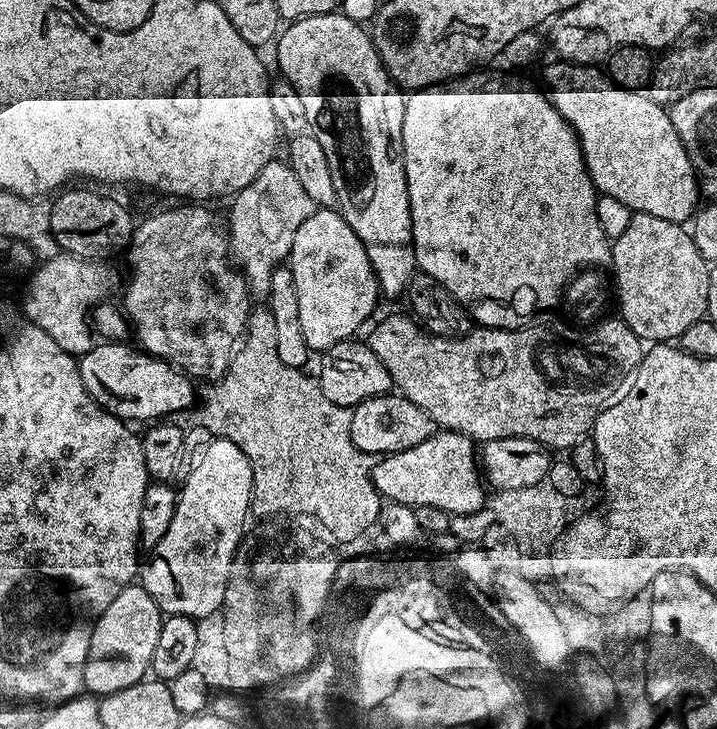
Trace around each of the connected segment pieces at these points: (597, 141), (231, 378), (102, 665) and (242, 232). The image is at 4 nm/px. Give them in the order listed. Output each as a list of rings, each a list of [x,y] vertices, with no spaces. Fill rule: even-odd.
[[[571,62],[555,63],[544,72],[544,80],[548,83],[546,95],[558,114],[562,114],[562,118],[566,118],[568,125],[576,131],[586,170],[597,193],[626,202],[633,212],[654,214],[654,218],[666,218],[678,225],[691,221],[701,203],[701,181],[696,167],[690,162],[686,146],[682,146],[682,138],[678,138],[678,130],[674,130],[674,122],[670,122],[668,108],[654,102],[647,91],[618,86],[601,69],[599,72],[599,67]]]
[[[267,307],[253,311],[251,323],[246,329],[242,343],[235,349],[232,361],[223,376],[211,385],[212,393],[204,400],[196,420],[212,432],[213,437],[234,442],[246,454],[252,467],[252,506],[251,515],[256,518],[276,516],[285,508],[315,509],[324,514],[327,525],[343,537],[343,544],[352,538],[358,538],[366,526],[380,519],[382,497],[372,485],[372,477],[364,480],[364,472],[371,475],[376,469],[372,465],[372,454],[360,452],[351,441],[351,416],[353,409],[334,406],[322,394],[320,381],[304,368],[286,366],[278,358],[274,346],[274,322]],[[288,384],[312,384],[312,396],[308,388],[288,388]]]
[[[123,588],[93,623],[88,657],[84,663],[84,688],[97,697],[108,696],[145,679],[152,667],[161,619],[160,607],[145,588]]]
[[[274,159],[262,166],[258,178],[254,178],[250,186],[236,193],[231,204],[228,224],[226,220],[231,259],[247,281],[249,289],[255,295],[257,292],[260,298],[267,297],[274,270],[291,257],[298,226],[302,226],[302,222],[306,222],[306,218],[318,210],[318,205],[310,194],[306,194],[292,167]]]

